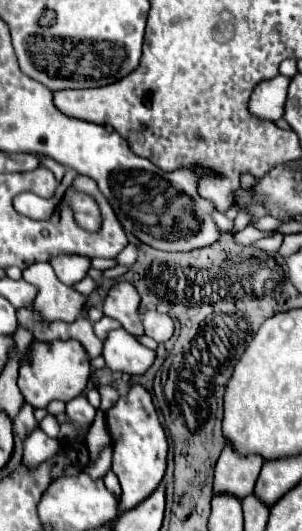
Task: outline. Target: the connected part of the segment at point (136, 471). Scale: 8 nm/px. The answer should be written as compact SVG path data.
M130 385L128 393L118 397L116 405L106 411L106 423L112 437L114 447L114 459L112 459L112 471L118 477L122 485L122 499L120 507L122 513L136 507L140 501L144 501L158 483L162 481L166 473L166 459L168 459L168 439L164 433L164 427L158 421L156 407L152 403L152 397L146 387L142 385Z

